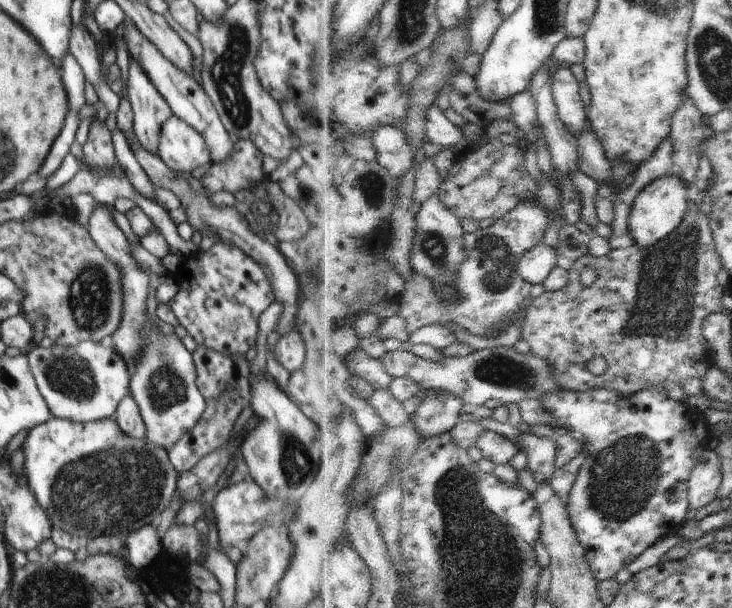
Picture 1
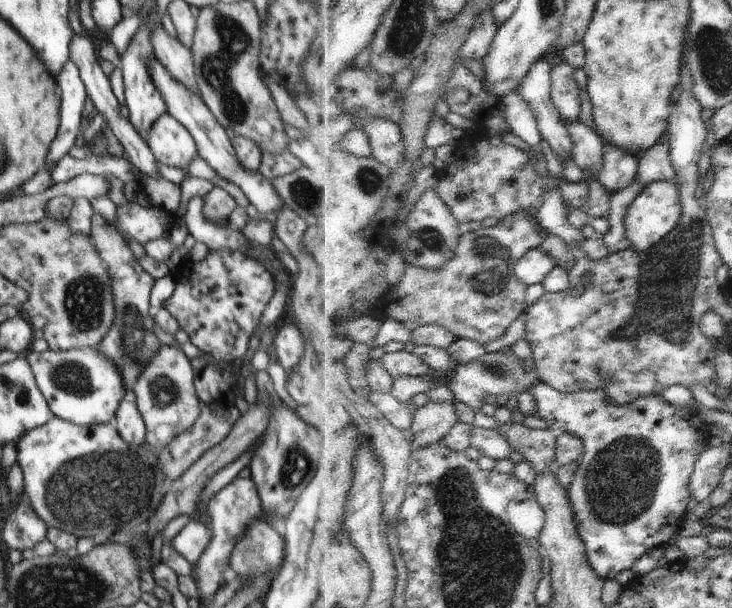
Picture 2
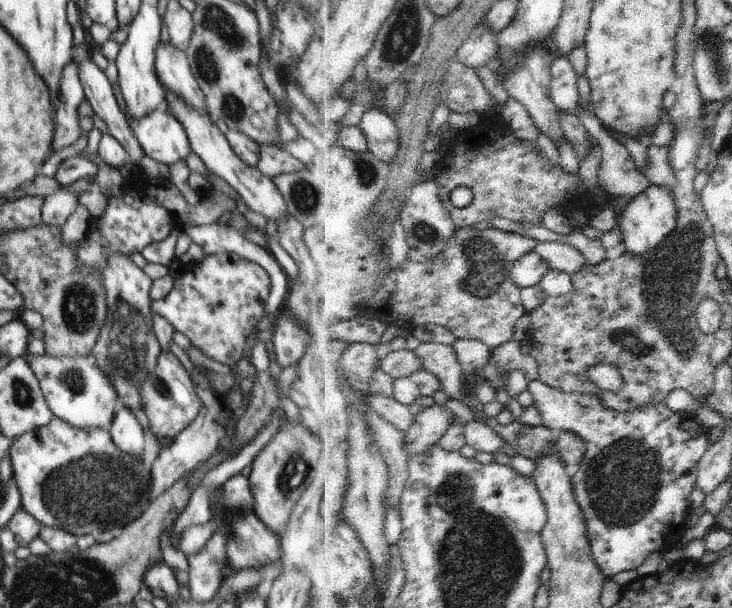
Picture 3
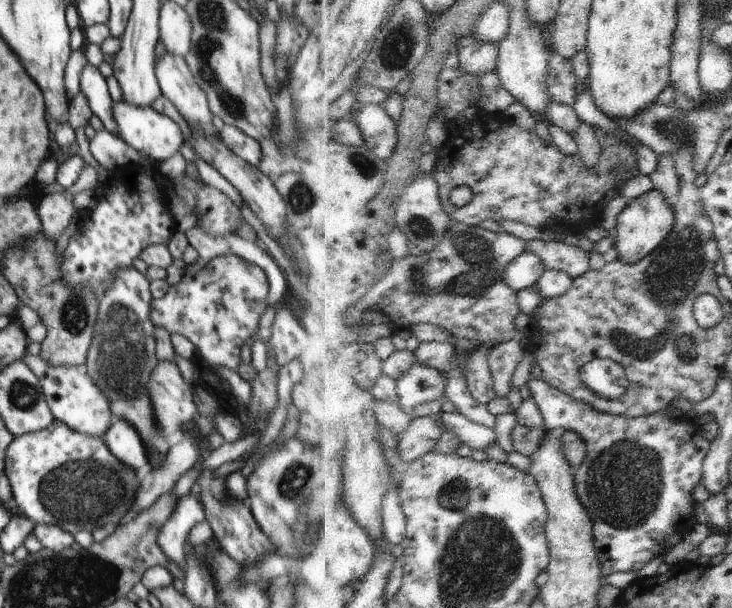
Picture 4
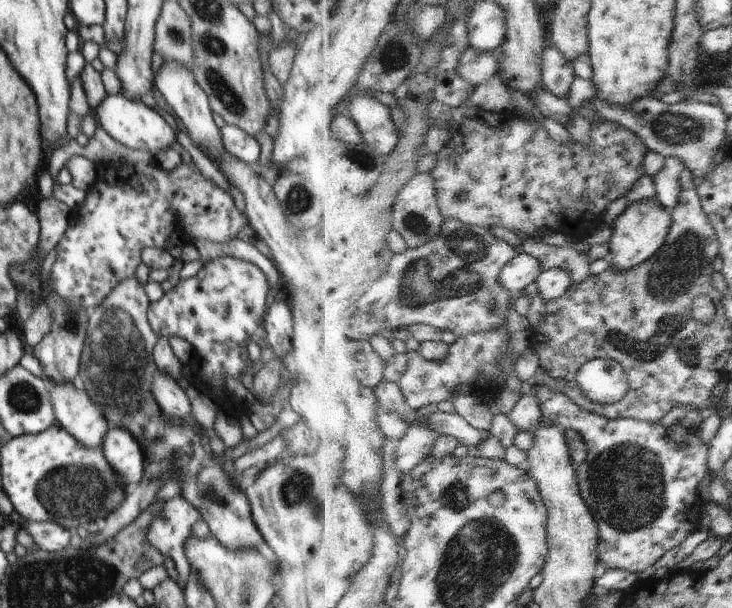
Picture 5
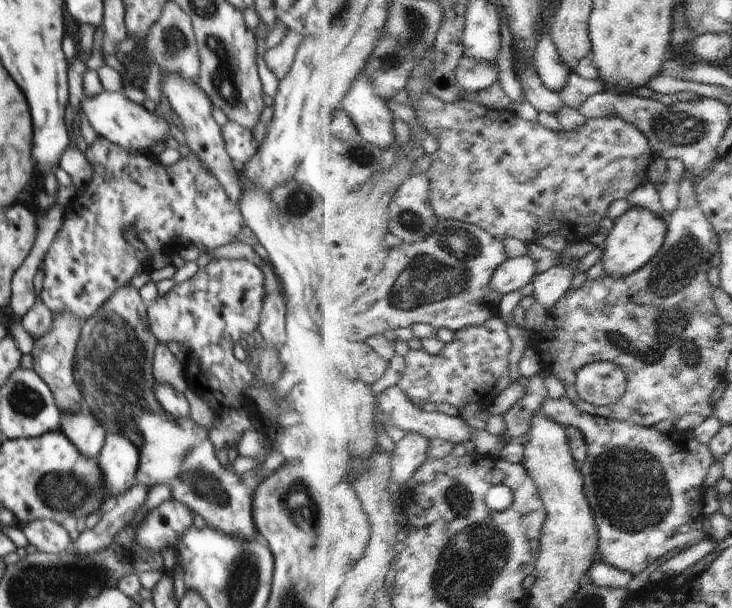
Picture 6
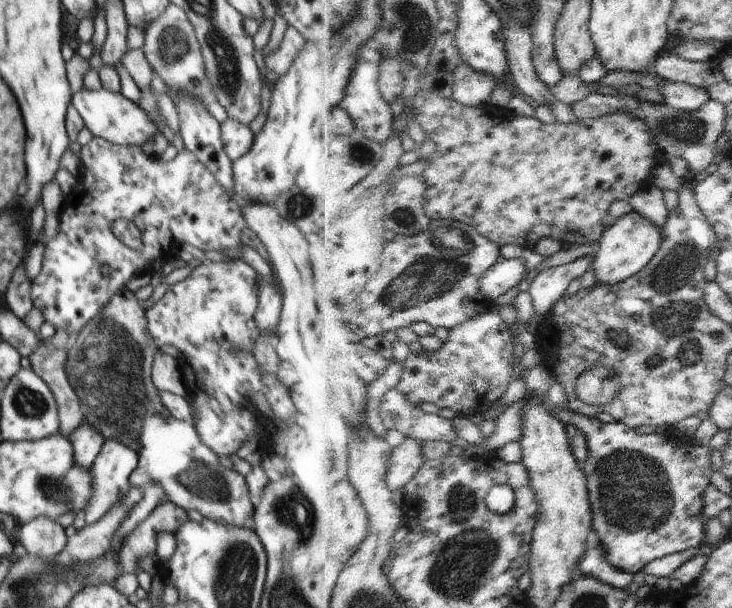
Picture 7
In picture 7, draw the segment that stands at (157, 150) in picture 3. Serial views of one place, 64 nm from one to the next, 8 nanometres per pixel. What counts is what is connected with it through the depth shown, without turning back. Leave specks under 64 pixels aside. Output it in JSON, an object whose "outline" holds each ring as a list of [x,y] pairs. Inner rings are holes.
{"outline":[[[82,87],[80,92],[72,95],[71,103],[78,110],[84,120],[85,127],[93,136],[104,138],[112,144],[120,146],[139,146],[152,140],[159,133],[158,126],[152,122],[152,118],[138,106],[122,95],[122,93],[110,92],[102,87],[102,90],[86,90]]]}

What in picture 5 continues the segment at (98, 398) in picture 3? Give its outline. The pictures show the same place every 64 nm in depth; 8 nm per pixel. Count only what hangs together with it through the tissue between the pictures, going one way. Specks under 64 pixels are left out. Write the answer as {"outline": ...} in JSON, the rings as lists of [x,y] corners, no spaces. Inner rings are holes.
{"outline":[[[24,353],[24,356],[20,359],[19,364],[22,364],[26,370],[30,371],[34,376],[42,378],[42,382],[46,382],[48,386],[48,392],[50,392],[50,404],[54,408],[54,414],[56,414],[56,420],[59,420],[59,426],[64,428],[66,432],[70,432],[82,446],[86,448],[98,448],[103,446],[104,436],[109,428],[107,424],[106,416],[102,414],[100,406],[96,406],[88,394],[88,385],[82,379],[81,372],[78,374],[78,379],[70,380],[70,382],[54,382],[52,378],[46,376],[46,372],[42,370],[44,366],[38,362],[38,358],[34,354]]]}

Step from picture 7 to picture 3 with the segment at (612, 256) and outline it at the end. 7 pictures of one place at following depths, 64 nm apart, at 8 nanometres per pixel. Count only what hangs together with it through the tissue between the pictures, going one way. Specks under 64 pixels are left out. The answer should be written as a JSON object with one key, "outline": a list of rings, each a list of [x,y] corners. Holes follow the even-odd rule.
{"outline":[[[652,184],[646,192],[635,197],[622,216],[623,242],[627,252],[644,256],[658,248],[679,227],[680,210],[676,199],[674,188],[660,184]]]}

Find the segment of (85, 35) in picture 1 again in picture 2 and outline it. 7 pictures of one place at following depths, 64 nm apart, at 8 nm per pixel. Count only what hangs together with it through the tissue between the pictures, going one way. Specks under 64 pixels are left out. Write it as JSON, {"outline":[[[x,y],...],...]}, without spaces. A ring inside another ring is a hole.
{"outline":[[[74,34],[69,49],[71,50],[70,59],[76,63],[78,70],[80,70],[80,78],[82,78],[82,82],[84,82],[90,100],[94,102],[95,109],[104,116],[106,125],[110,126],[110,130],[112,130],[114,136],[120,141],[127,159],[138,168],[140,173],[154,179],[161,178],[158,170],[160,162],[156,160],[156,156],[152,154],[152,150],[150,150],[148,145],[142,140],[140,133],[136,132],[132,123],[120,116],[121,102],[119,95],[112,90],[110,87],[110,79],[108,80],[108,76],[106,76],[106,73],[102,70],[100,64],[98,64],[94,44],[91,42],[90,37],[87,38],[85,35],[78,36],[78,34]]]}

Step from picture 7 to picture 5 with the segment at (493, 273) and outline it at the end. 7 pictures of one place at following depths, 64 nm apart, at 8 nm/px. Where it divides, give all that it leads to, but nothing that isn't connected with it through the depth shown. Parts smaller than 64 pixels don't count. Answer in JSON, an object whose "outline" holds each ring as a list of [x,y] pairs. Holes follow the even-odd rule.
{"outline":[[[524,252],[504,268],[500,284],[506,290],[521,295],[534,290],[537,280],[544,271],[544,262],[540,258]]]}

